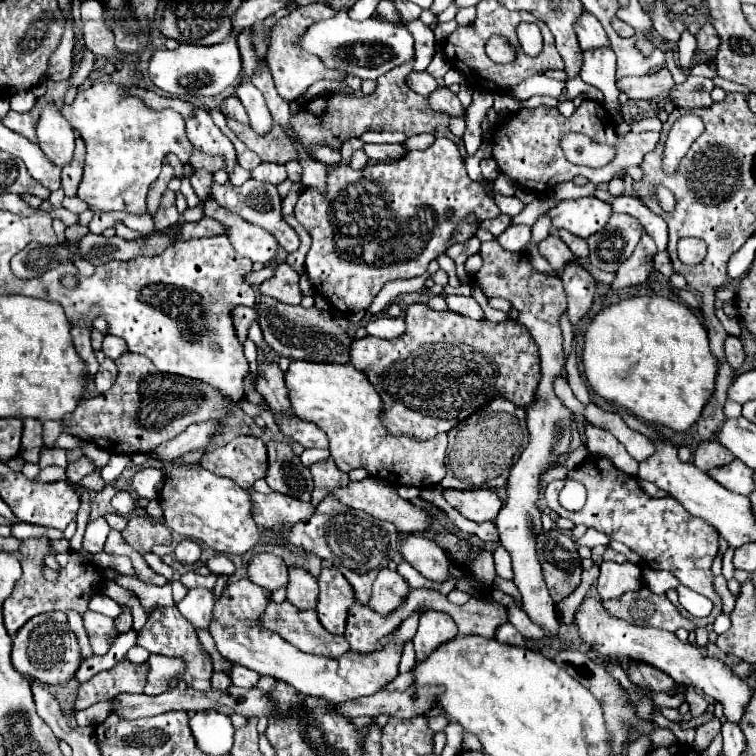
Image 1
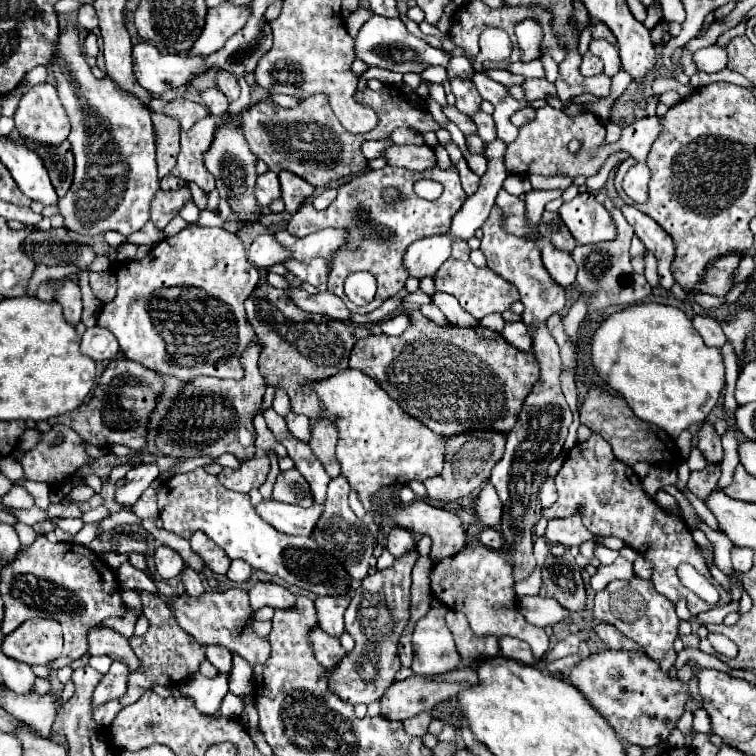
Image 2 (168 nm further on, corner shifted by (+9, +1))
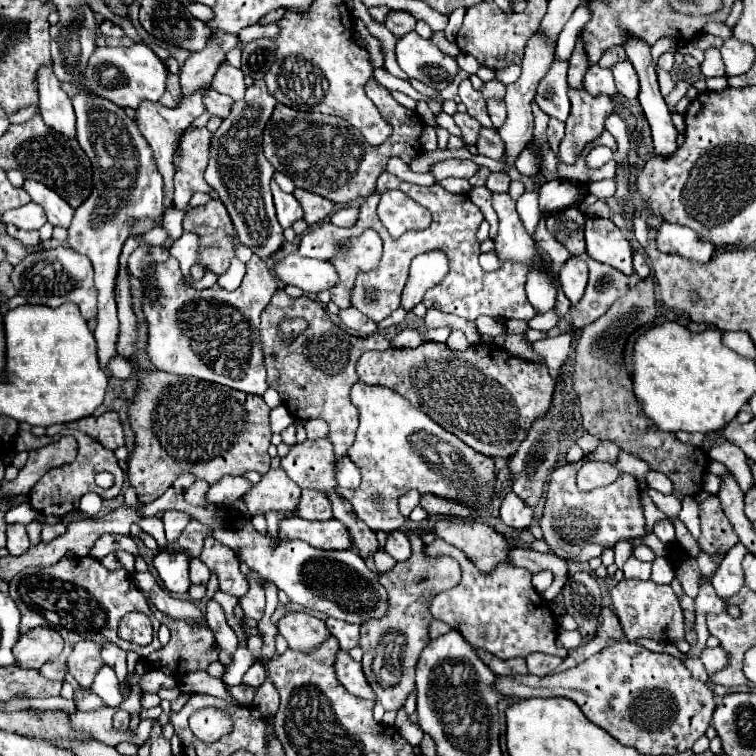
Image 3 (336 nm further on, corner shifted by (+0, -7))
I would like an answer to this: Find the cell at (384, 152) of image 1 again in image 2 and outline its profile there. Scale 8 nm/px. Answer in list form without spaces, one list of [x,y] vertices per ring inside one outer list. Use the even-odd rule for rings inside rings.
[[[391,146],[383,152],[391,166],[401,166],[415,172],[425,172],[437,164],[437,156],[431,146]]]

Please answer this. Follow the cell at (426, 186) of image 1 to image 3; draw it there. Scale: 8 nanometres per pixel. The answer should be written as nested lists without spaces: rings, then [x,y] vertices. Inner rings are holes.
[[[384,172],[377,179],[376,192],[370,194],[362,206],[360,206],[360,214],[354,226],[350,228],[338,228],[330,222],[324,224],[314,224],[308,232],[302,234],[300,240],[300,248],[298,252],[308,256],[308,258],[322,258],[328,260],[332,256],[332,244],[336,240],[346,240],[350,236],[354,236],[354,232],[362,232],[364,228],[374,228],[382,240],[384,240],[384,254],[382,254],[382,262],[376,270],[368,272],[368,274],[358,274],[356,284],[352,288],[352,306],[358,308],[364,316],[368,316],[374,322],[384,320],[390,312],[394,312],[400,306],[400,294],[402,288],[406,284],[406,276],[408,276],[408,266],[416,256],[422,252],[430,252],[430,250],[442,250],[448,260],[450,260],[450,272],[448,276],[434,286],[432,290],[426,292],[424,296],[424,304],[432,306],[436,310],[442,312],[450,312],[456,316],[462,316],[466,320],[476,320],[480,314],[486,314],[490,318],[518,318],[518,320],[530,320],[536,316],[532,304],[526,298],[524,292],[524,284],[526,284],[526,268],[522,268],[522,264],[502,264],[496,272],[484,272],[478,264],[478,256],[480,256],[480,244],[476,240],[476,228],[478,224],[484,220],[480,208],[476,204],[472,204],[472,200],[468,198],[468,194],[452,194],[448,190],[444,190],[440,184],[432,184],[432,186],[418,186],[418,184],[408,184],[402,182],[398,177]],[[398,189],[406,192],[412,200],[416,200],[418,204],[426,206],[432,212],[432,224],[424,230],[410,230],[400,238],[390,238],[386,228],[382,226],[382,222],[378,220],[376,214],[376,206],[380,202],[382,192],[387,190]],[[366,288],[376,288],[378,290],[378,298],[374,304],[368,304],[364,300],[364,290]]]

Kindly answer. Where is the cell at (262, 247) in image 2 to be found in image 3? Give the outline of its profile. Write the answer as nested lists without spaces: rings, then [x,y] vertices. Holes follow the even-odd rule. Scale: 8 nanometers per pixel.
[[[288,254],[284,260],[274,264],[276,278],[284,284],[300,286],[304,292],[320,292],[336,284],[338,274],[326,260],[304,258],[300,254]]]

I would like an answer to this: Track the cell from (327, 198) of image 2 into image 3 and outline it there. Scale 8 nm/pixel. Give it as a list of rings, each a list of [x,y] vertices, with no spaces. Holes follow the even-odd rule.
[[[342,206],[332,214],[330,222],[336,224],[336,226],[352,226],[356,222],[356,218],[358,218],[358,208],[356,206]]]

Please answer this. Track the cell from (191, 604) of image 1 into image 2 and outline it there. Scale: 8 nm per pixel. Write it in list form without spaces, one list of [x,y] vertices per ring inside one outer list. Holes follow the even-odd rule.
[[[187,566],[187,568],[183,570],[181,578],[183,578],[183,584],[185,584],[185,592],[187,592],[189,596],[197,598],[197,596],[201,596],[201,594],[205,592],[205,588],[203,588],[203,580],[201,580],[201,576],[199,576],[193,568]]]

